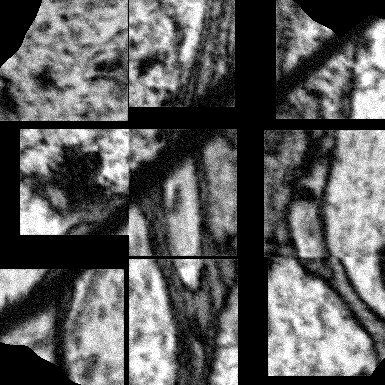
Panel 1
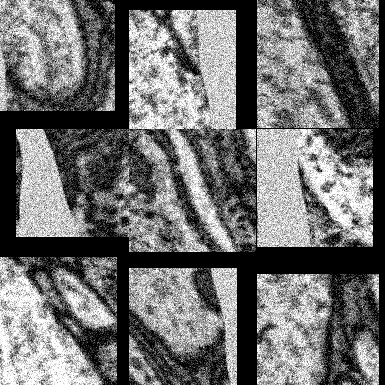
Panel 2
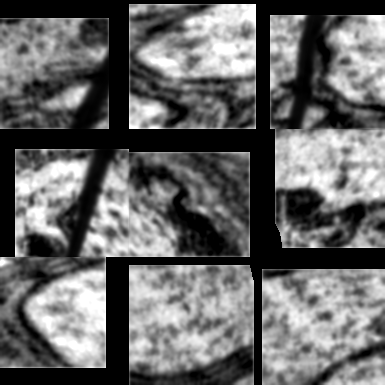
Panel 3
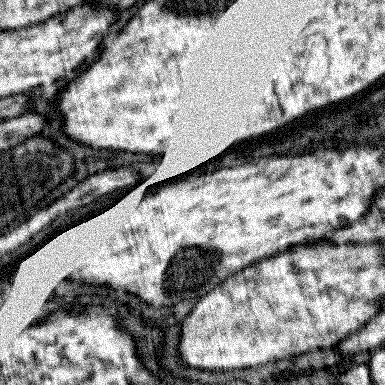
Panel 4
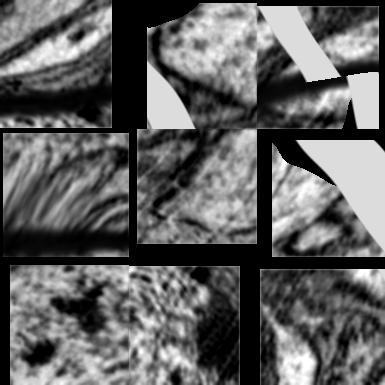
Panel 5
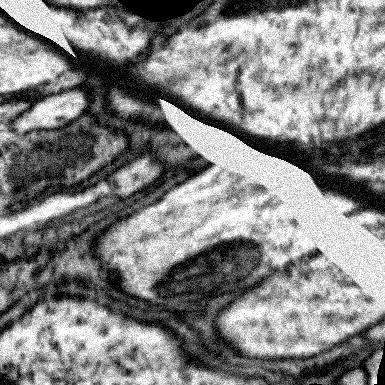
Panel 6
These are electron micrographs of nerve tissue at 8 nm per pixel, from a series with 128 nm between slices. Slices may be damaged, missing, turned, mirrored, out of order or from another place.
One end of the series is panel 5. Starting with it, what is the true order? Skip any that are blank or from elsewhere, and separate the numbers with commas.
5, 1, 3, 2, 6, 4

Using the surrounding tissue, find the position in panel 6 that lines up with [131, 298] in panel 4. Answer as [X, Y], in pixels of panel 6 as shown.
[106, 314]

